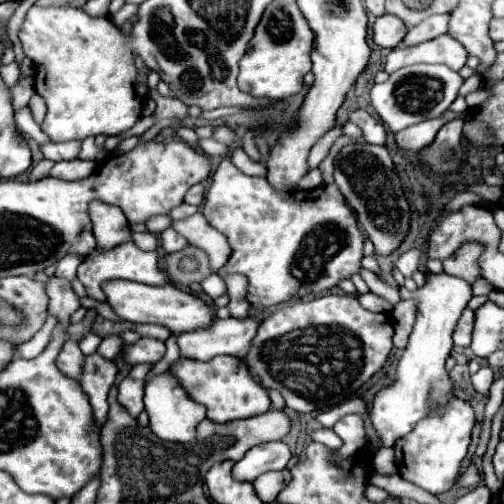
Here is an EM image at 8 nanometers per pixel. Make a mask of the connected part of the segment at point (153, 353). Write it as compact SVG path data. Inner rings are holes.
M140 338L134 344L126 344L122 350L122 360L128 366L156 364L162 358L164 358L164 342L152 338Z

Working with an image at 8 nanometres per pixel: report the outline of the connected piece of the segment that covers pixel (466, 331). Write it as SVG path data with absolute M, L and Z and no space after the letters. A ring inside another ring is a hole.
M466 308L454 328L454 346L470 346L470 334L472 334L472 326L474 326L474 312L470 308Z

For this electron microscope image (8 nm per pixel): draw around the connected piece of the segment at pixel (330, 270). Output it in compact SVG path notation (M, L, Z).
M330 152L319 165L322 184L316 190L296 190L292 194L276 190L266 178L246 176L228 158L214 172L202 214L210 226L228 238L232 248L220 276L228 272L248 276L248 300L252 304L270 306L306 294L320 294L362 270L364 234L332 178L332 156Z

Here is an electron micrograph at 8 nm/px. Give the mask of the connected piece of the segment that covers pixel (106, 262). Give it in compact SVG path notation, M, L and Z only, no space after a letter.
M126 242L122 246L116 246L114 250L106 252L92 252L84 258L84 262L78 266L78 280L84 284L86 294L94 300L106 302L106 294L102 290L102 284L108 280L136 280L142 284L158 284L164 286L168 284L168 274L160 270L158 266L158 254L156 252L142 252L134 242Z

